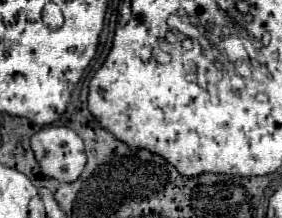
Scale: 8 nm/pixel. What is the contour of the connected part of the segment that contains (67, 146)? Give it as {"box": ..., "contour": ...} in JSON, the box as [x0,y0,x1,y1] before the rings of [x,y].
{"box":[31,127,85,181],"contour":[[[43,127],[31,137],[31,149],[41,165],[41,171],[57,181],[75,181],[85,167],[83,141],[69,127]]]}

